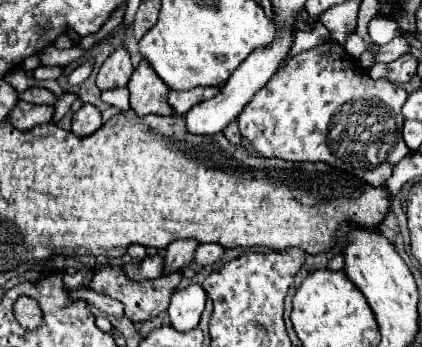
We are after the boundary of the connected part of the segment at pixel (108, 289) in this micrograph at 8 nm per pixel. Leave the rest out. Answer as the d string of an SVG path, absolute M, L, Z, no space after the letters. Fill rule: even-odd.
M102 265L102 267L94 269L94 275L92 275L88 287L94 289L96 293L102 293L102 295L108 295L112 299L118 299L124 305L126 317L130 317L134 323L140 323L140 321L146 321L146 319L154 319L156 315L160 315L162 311L168 309L170 297L178 289L180 279L182 279L180 273L172 273L172 275L162 275L158 279L152 279L152 281L130 281L124 275L122 267Z

